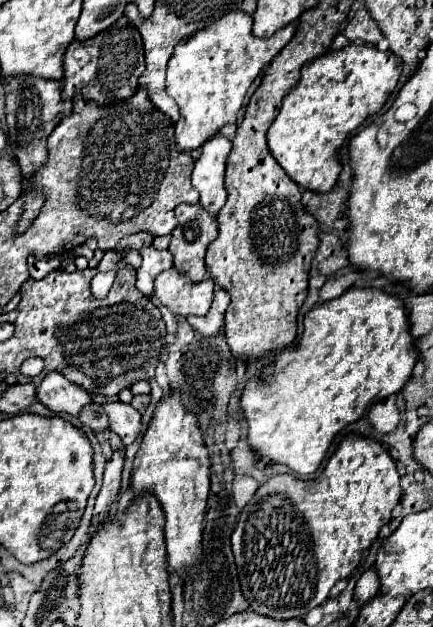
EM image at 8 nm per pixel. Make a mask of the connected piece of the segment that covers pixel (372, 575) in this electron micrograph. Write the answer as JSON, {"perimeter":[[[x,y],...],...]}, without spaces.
{"perimeter":[[[371,568],[371,570],[367,570],[367,572],[357,580],[355,600],[359,600],[359,606],[363,606],[363,604],[369,602],[371,598],[375,598],[377,592],[379,592],[379,578],[377,578],[375,568]]]}

